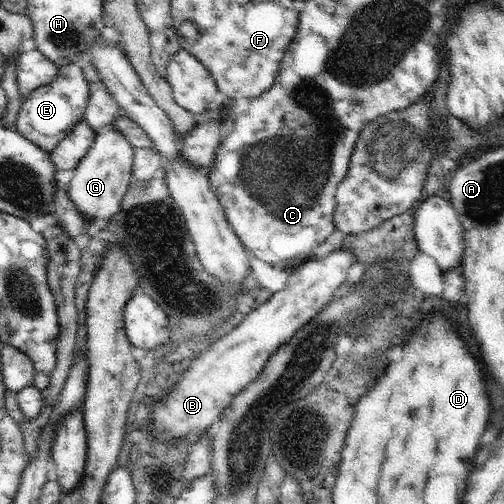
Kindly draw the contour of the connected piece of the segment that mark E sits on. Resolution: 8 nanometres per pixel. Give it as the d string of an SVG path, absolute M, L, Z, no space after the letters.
M71 63L59 68L56 77L45 86L39 87L27 98L23 99L18 119L16 131L29 142L38 146L44 152L50 154L52 150L62 141L72 130L83 120L89 102L88 82L84 79L83 69L78 64Z

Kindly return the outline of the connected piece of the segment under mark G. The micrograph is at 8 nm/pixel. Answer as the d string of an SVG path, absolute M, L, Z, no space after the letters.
M116 128L104 134L96 134L88 153L80 160L74 172L67 191L70 201L90 222L96 218L112 220L120 211L120 204L132 182L131 169L133 166L134 148Z

